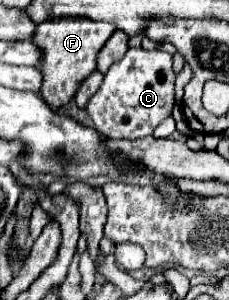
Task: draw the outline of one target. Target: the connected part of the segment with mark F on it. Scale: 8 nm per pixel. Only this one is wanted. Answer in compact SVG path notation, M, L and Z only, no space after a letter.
M58 18L36 26L30 42L42 48L42 64L38 64L38 70L42 72L42 88L38 94L46 98L50 108L60 110L74 98L78 84L82 84L82 80L86 80L86 76L96 70L96 56L114 30L114 24L92 22L86 18Z

